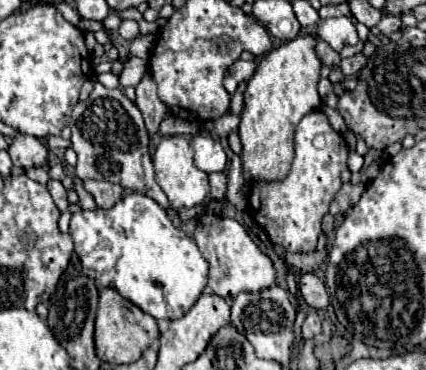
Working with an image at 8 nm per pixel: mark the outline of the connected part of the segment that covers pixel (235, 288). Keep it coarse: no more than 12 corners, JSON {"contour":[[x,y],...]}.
{"contour":[[202,214],[192,236],[208,286],[230,300],[276,282],[244,226]]}

